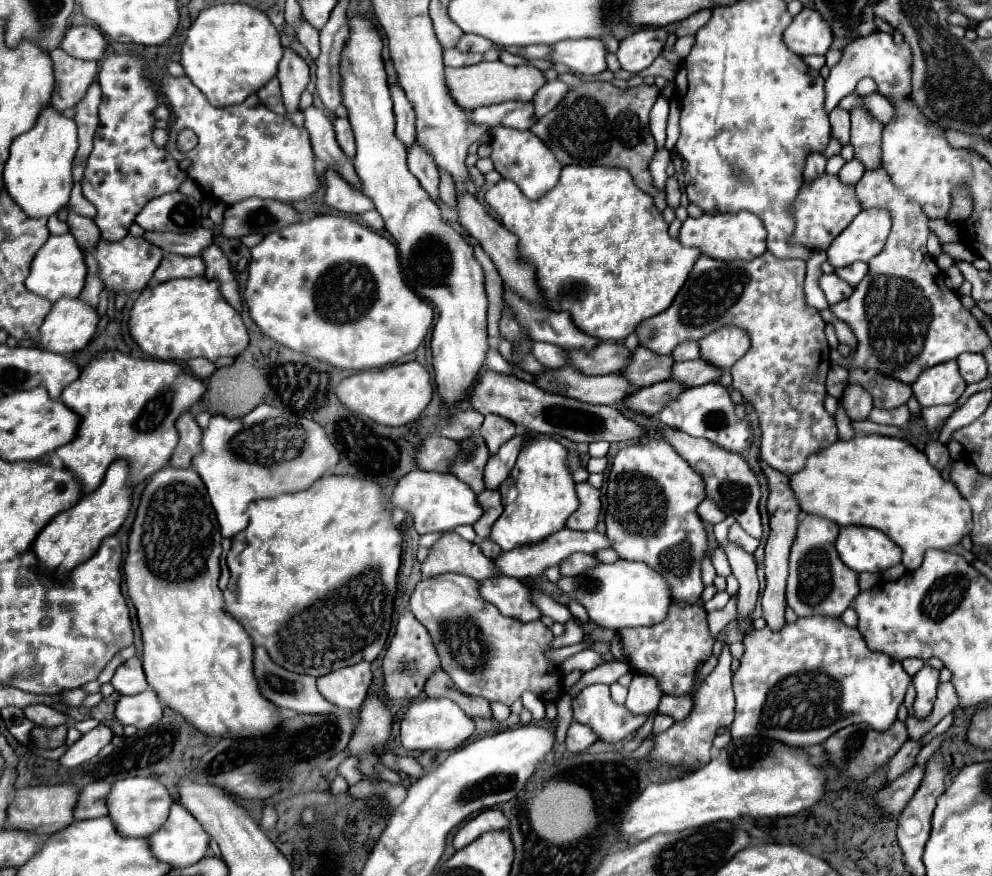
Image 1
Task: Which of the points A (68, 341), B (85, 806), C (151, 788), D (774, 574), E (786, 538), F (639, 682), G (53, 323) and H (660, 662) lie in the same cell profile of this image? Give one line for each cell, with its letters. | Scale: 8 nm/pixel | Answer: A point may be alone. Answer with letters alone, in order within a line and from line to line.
A G
B
C
D E
F
H

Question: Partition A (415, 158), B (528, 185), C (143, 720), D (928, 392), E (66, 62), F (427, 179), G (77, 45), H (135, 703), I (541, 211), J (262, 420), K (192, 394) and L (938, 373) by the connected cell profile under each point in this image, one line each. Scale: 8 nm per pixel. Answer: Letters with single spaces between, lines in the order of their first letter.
A F
B
C H
D L
E
G
I
J
K

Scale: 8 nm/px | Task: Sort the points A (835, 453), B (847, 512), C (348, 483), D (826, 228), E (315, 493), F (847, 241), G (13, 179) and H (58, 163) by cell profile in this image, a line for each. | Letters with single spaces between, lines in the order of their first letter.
A B
C E
D
F
G H

